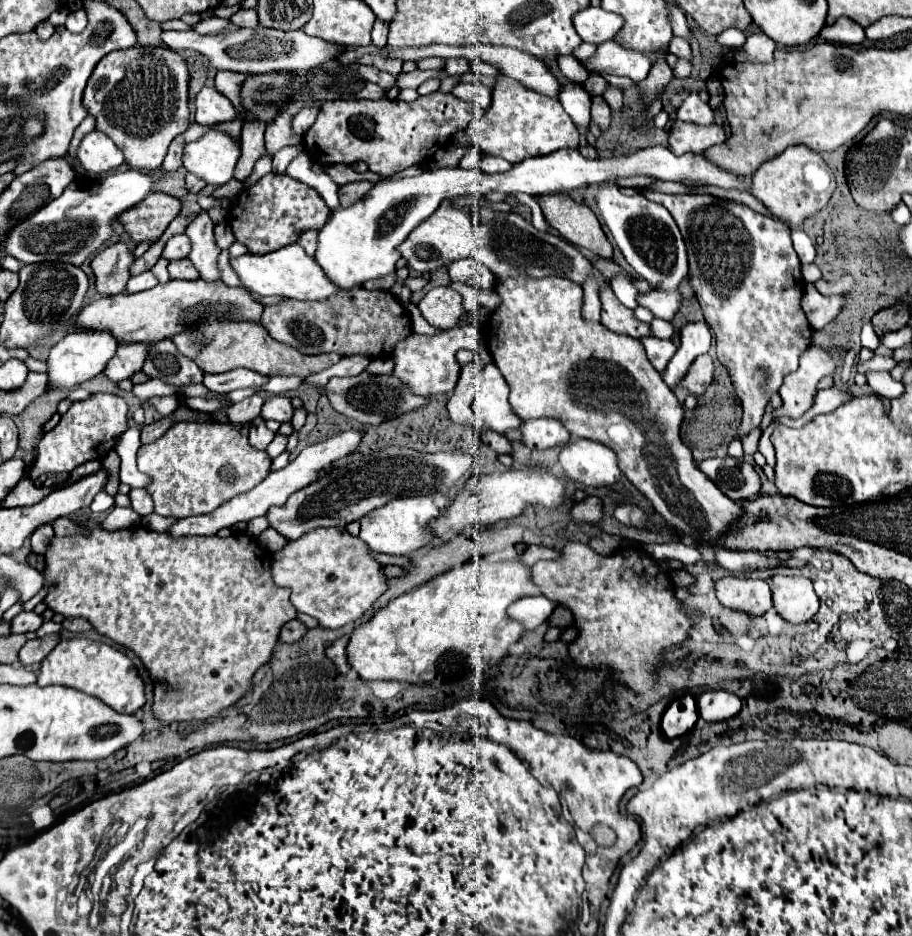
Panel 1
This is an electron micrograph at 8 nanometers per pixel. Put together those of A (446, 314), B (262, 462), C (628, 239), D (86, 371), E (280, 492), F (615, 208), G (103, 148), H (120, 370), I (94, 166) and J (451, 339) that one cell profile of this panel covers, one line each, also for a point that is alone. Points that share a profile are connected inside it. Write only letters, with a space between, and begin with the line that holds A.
A
B
C F
D
E
G I
H
J

